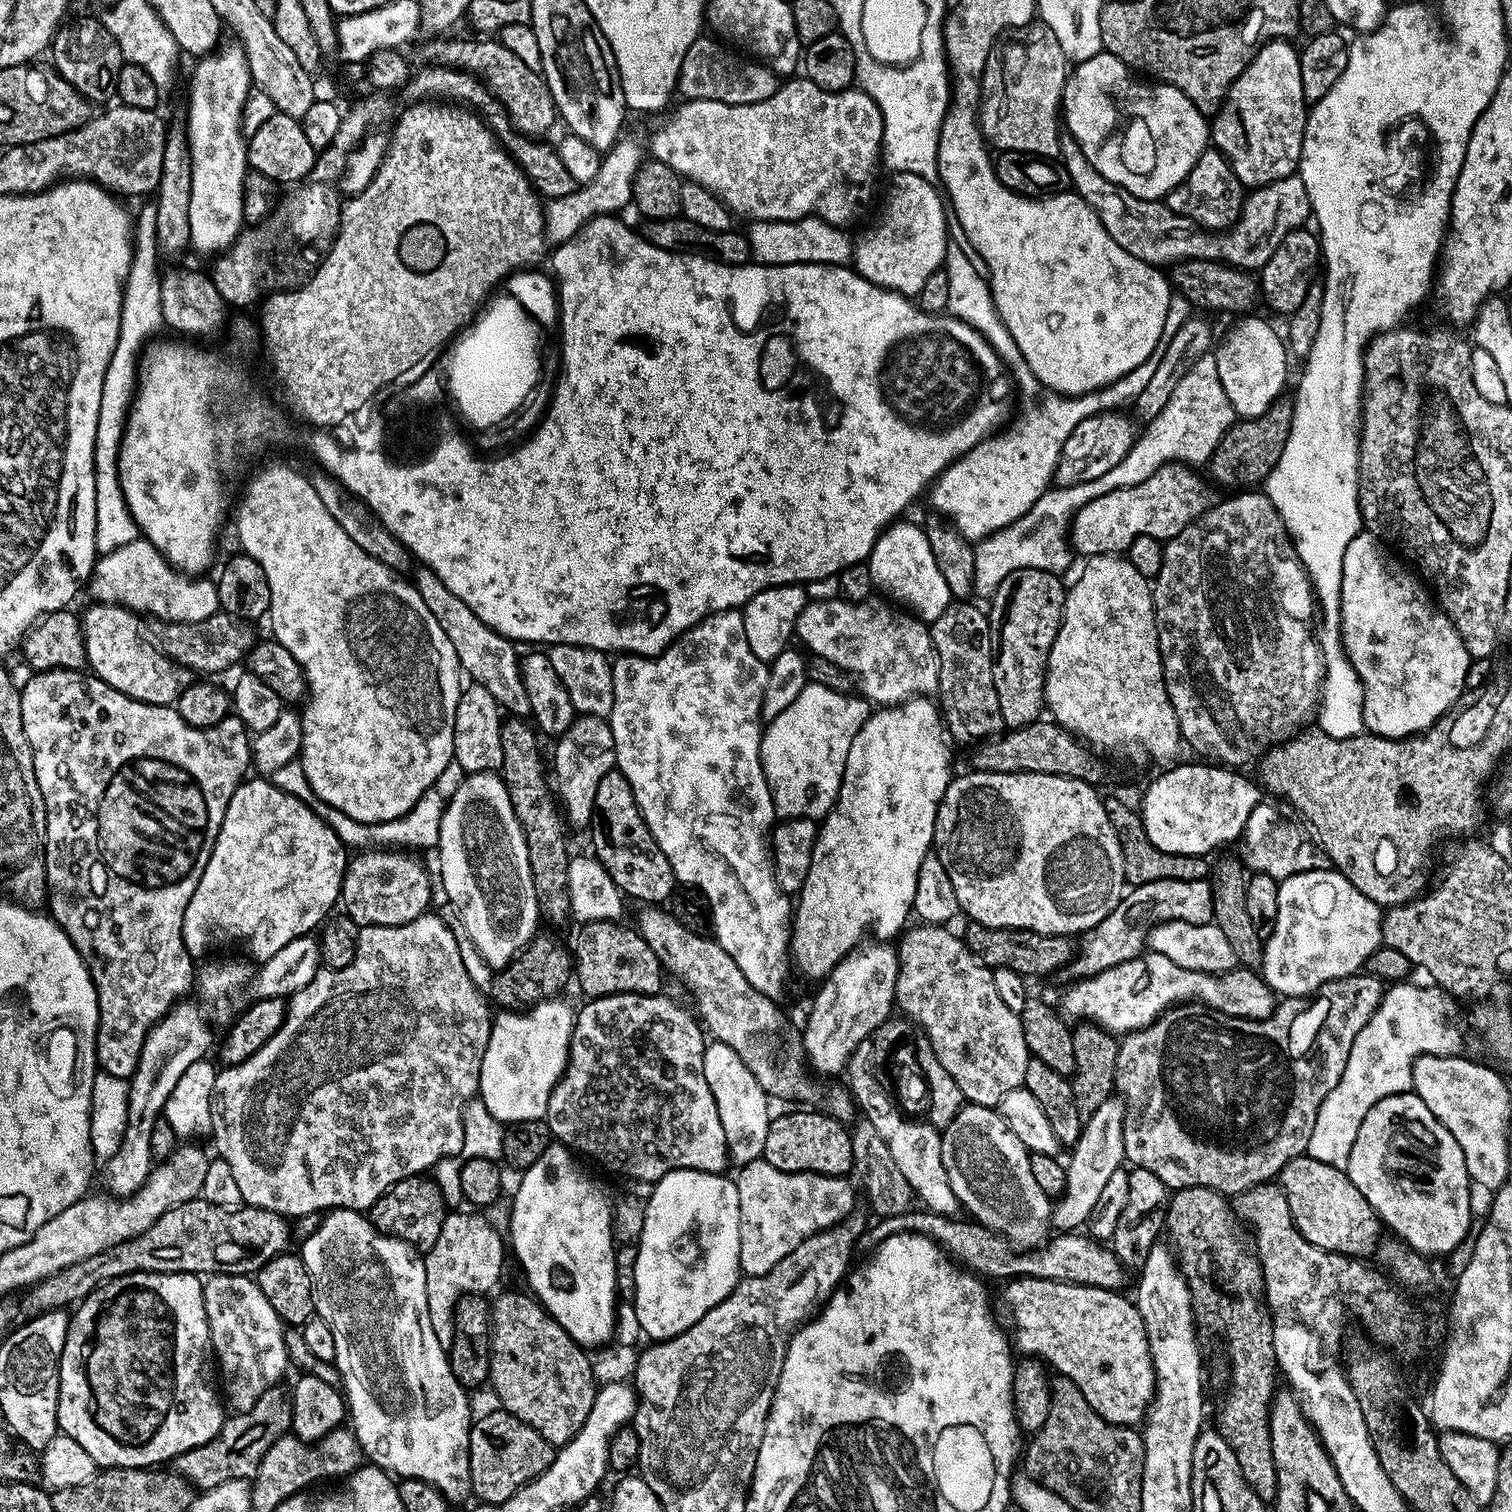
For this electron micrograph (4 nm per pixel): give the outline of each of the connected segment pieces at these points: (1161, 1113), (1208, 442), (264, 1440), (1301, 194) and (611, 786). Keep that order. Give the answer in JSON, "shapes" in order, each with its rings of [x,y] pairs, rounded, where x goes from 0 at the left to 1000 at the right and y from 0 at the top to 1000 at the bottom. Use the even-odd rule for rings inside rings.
{"shapes":[[[[897,644],[896,646],[888,646],[884,648],[877,649],[873,653],[870,657],[863,660],[861,659],[855,659],[849,660],[845,663],[844,667],[841,669],[836,675],[825,675],[824,673],[819,673],[818,672],[812,672],[808,671],[805,667],[799,667],[798,665],[793,663],[781,663],[766,673],[763,677],[758,680],[754,680],[752,683],[747,683],[741,688],[741,694],[739,694],[739,705],[738,706],[738,722],[742,726],[745,733],[743,739],[743,763],[747,771],[757,772],[763,776],[766,776],[766,779],[769,779],[769,782],[774,787],[779,786],[786,786],[787,784],[798,784],[802,786],[804,788],[810,790],[819,790],[823,786],[827,786],[829,783],[835,783],[841,781],[843,776],[845,776],[851,771],[852,767],[856,767],[857,765],[862,765],[865,761],[865,756],[866,755],[866,750],[869,747],[869,742],[872,739],[872,734],[874,731],[874,729],[877,726],[877,724],[880,724],[880,721],[882,721],[882,718],[885,718],[885,716],[888,713],[888,708],[890,708],[890,700],[893,700],[893,692],[896,692],[896,687],[898,687],[898,681],[901,681],[901,679],[903,679],[903,676],[906,676],[906,673],[909,671],[909,668],[911,668],[913,661],[917,655],[916,649],[912,648],[910,646],[904,644]]],[[[804,235],[792,237],[787,245],[784,245],[776,261],[774,261],[774,266],[769,269],[763,278],[759,278],[757,283],[759,284],[754,289],[751,289],[746,297],[746,302],[742,303],[737,311],[731,311],[731,313],[722,319],[694,323],[685,331],[684,335],[676,343],[645,360],[645,394],[651,396],[657,394],[659,388],[665,384],[665,380],[675,376],[688,376],[703,380],[709,372],[710,366],[706,354],[712,337],[724,329],[734,327],[740,323],[753,321],[753,319],[758,319],[761,313],[772,307],[780,306],[786,308],[798,308],[804,296],[807,294],[807,290],[812,286],[815,280],[815,267],[813,263],[811,263],[811,258],[808,258]]],[[[183,917],[176,919],[176,922],[173,922],[173,925],[168,927],[165,933],[151,936],[146,944],[146,949],[143,952],[123,959],[116,964],[116,973],[132,985],[137,985],[153,979],[166,979],[176,959],[179,959],[179,956],[184,954],[184,951],[191,949],[193,944],[193,924],[187,919],[187,917]]],[[[702,89],[700,105],[708,115],[712,129],[724,139],[729,149],[731,149],[731,155],[734,155],[734,157],[737,157],[742,165],[763,176],[774,176],[782,172],[806,172],[815,177],[833,179],[841,171],[843,165],[845,165],[851,155],[856,151],[863,150],[866,146],[868,137],[864,123],[858,115],[843,119],[842,122],[837,122],[835,124],[827,125],[823,130],[820,144],[817,149],[809,153],[802,153],[794,151],[787,144],[780,143],[772,138],[769,132],[753,131],[734,120],[734,118],[729,118],[729,115],[721,110],[718,102],[716,102],[710,90]]],[[[409,509],[402,511],[396,520],[396,525],[393,525],[391,550],[391,563],[413,593],[426,595],[423,597],[429,599],[438,599],[444,593],[448,585],[446,575],[440,570],[440,565],[438,565],[435,557],[433,557],[419,528],[419,522]]]]}

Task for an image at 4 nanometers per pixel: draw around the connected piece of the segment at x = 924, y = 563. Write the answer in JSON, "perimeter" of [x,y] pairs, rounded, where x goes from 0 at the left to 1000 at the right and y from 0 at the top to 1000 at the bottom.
{"perimeter":[[[591,345],[585,350],[581,358],[577,362],[577,366],[573,371],[575,377],[575,382],[580,390],[585,392],[584,394],[588,397],[603,403],[612,411],[620,410],[631,395],[626,386],[625,382],[620,377],[620,372],[616,366],[615,360],[610,349],[608,346],[598,347]]]}

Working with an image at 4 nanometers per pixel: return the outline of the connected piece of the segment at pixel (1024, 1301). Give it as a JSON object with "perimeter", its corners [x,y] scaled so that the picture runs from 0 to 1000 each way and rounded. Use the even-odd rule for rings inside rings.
{"perimeter":[[[675,844],[674,845],[667,846],[664,851],[664,862],[667,864],[667,869],[669,870],[670,879],[669,878],[668,884],[671,887],[671,891],[674,894],[675,892],[675,895],[678,897],[686,897],[691,903],[695,903],[696,905],[696,903],[698,904],[699,905],[698,907],[700,909],[704,910],[708,914],[710,914],[710,917],[713,917],[713,919],[716,919],[716,925],[718,925],[718,927],[721,927],[723,933],[731,940],[744,943],[751,943],[757,938],[758,935],[761,931],[765,922],[765,906],[762,903],[762,896],[759,892],[759,886],[758,885],[758,880],[757,879],[754,868],[747,858],[745,860],[745,858],[741,857],[743,856],[741,856],[740,854],[735,854],[731,852],[722,852],[718,849],[708,849],[705,847],[690,847],[689,845],[684,845],[683,844]]]}

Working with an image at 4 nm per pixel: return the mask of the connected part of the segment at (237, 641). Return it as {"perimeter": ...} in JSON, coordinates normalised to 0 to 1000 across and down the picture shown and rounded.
{"perimeter":[[[142,405],[130,413],[108,413],[106,415],[104,428],[108,433],[116,437],[120,442],[130,444],[148,444],[161,437],[171,425],[166,412],[158,410],[149,405]]]}

